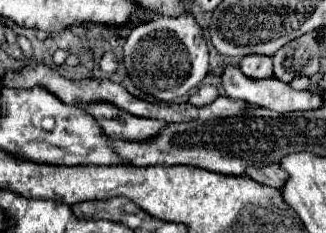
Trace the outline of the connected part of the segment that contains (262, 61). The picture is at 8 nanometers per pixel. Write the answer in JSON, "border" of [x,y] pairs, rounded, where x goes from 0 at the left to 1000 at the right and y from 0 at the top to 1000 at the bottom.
{"border":[[[755,236],[736,270],[736,305],[767,339],[822,339],[834,330],[834,245]]]}

